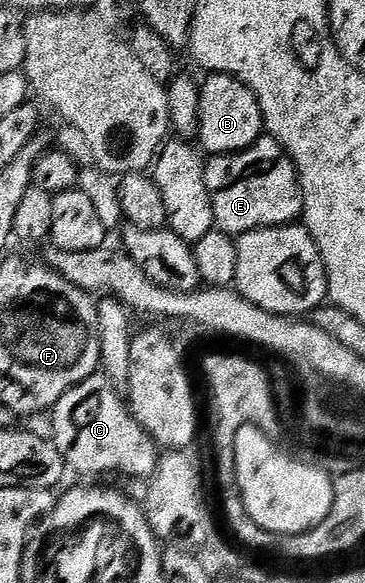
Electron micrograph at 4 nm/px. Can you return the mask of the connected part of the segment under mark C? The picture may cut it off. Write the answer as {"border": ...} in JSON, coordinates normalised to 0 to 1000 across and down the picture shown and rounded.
{"border":[[[266,642],[205,659],[151,700],[140,702],[140,714],[140,760],[195,808],[200,803],[230,816],[332,810],[340,816],[411,820],[422,813],[433,787],[427,756],[400,746],[315,666],[282,643]]]}

